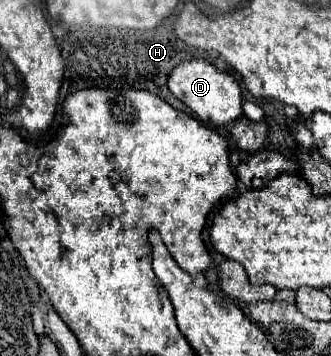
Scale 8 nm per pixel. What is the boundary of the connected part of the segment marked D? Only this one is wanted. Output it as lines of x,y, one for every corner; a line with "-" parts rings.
189,59
179,63
169,73
167,87
179,101
183,101
199,117
199,121
207,125
223,127
241,115
241,87
235,81
235,77
225,71
219,71
215,65
203,59

